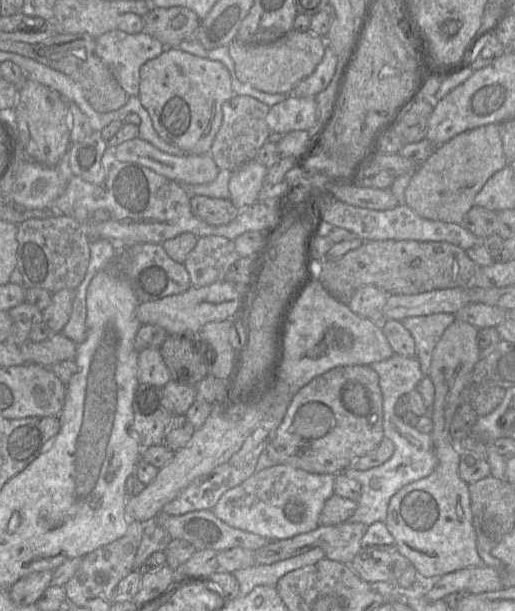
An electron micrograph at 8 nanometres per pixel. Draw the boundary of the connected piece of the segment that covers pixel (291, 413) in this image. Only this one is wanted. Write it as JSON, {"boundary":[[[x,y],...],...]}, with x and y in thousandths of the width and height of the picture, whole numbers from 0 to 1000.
{"boundary":[[[717,597],[658,599],[612,617],[569,645],[517,740],[538,759],[565,761],[600,774],[652,777],[682,764],[691,751],[726,738],[744,717],[744,655],[732,610]]]}

